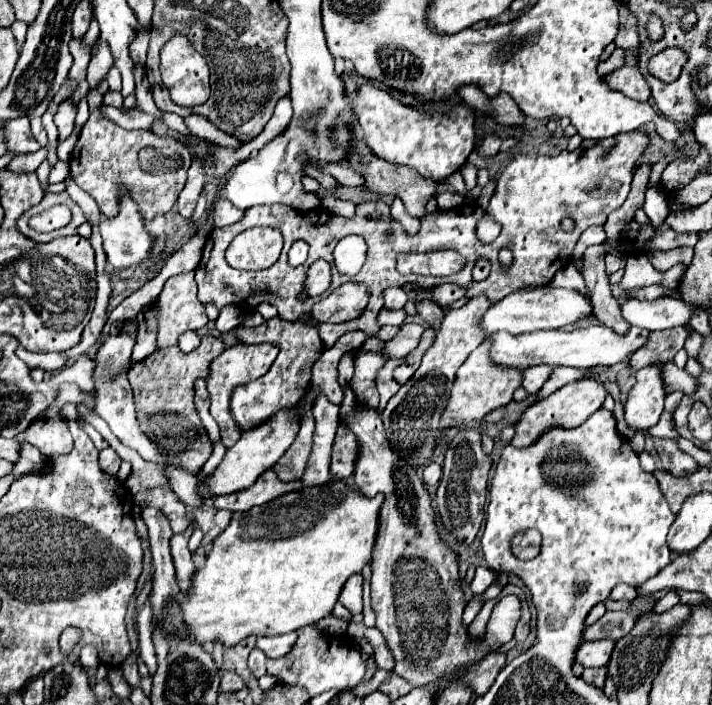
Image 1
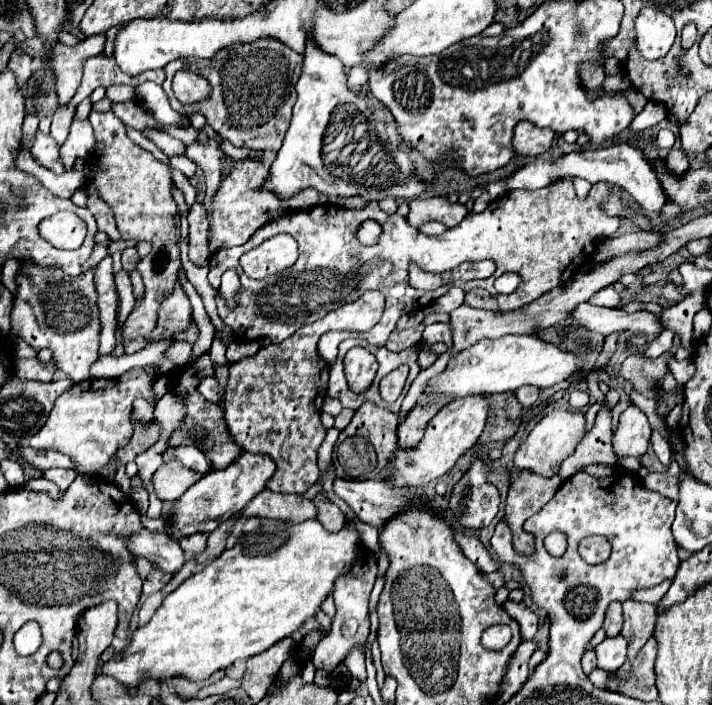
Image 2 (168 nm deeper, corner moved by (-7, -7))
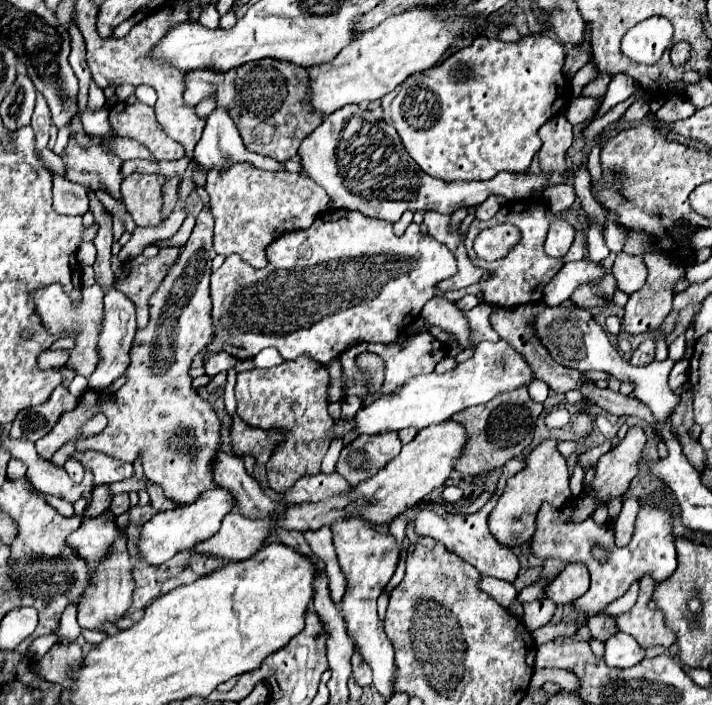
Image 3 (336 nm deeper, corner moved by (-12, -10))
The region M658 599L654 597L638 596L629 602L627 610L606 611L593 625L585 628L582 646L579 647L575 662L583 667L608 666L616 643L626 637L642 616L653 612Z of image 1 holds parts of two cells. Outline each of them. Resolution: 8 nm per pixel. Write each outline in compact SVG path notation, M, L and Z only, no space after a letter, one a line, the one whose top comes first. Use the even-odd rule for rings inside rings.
M638 596L629 602L627 610L606 611L600 620L585 628L583 639L585 641L612 639L618 642L620 638L629 635L642 616L653 612L656 602L658 599L654 597Z
M612 639L583 641L582 646L578 649L575 662L586 668L608 666L616 643L617 641Z

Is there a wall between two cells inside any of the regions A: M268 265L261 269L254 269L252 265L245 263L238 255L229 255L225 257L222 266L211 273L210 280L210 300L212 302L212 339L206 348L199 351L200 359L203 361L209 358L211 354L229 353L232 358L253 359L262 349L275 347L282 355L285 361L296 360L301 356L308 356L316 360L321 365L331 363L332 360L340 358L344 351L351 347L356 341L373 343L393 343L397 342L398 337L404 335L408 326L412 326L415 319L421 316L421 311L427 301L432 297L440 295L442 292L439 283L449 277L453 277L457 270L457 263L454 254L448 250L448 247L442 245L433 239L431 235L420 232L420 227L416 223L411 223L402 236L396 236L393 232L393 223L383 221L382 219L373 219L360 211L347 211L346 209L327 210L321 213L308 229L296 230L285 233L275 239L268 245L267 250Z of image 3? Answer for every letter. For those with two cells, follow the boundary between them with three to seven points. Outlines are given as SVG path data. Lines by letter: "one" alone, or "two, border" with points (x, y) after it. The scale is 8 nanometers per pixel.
A: one

